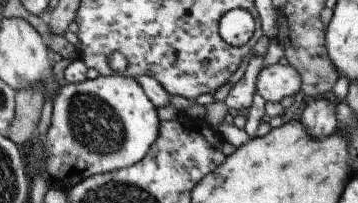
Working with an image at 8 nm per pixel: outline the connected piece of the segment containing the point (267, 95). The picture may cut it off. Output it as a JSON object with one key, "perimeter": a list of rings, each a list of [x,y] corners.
{"perimeter":[[[274,64],[262,68],[256,75],[255,93],[264,101],[278,102],[282,97],[294,96],[300,89],[300,76],[290,64]]]}

